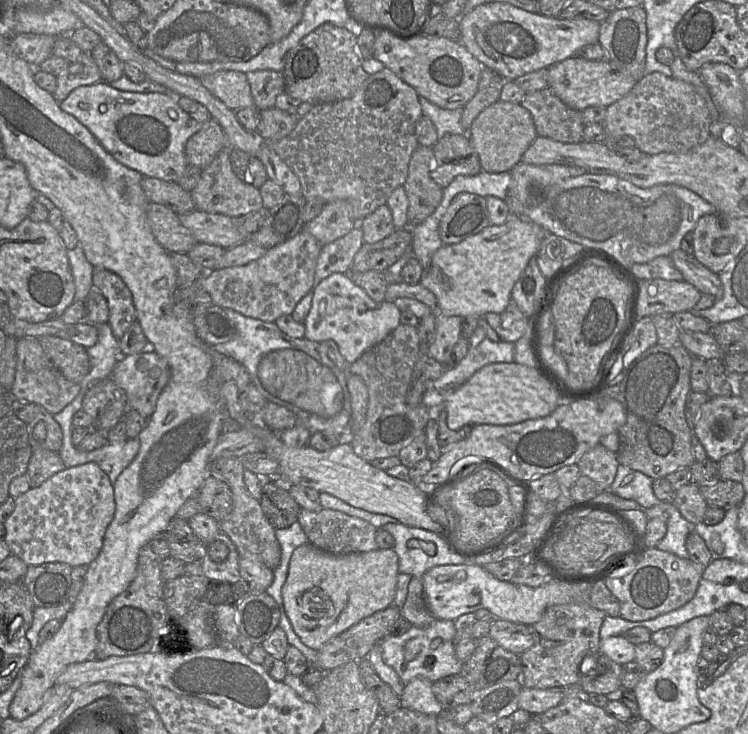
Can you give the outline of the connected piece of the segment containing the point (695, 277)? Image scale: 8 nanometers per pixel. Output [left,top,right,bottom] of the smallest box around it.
[669,249,723,299]

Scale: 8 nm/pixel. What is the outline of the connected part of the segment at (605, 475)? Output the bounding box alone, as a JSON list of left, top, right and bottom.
[577,443,620,490]

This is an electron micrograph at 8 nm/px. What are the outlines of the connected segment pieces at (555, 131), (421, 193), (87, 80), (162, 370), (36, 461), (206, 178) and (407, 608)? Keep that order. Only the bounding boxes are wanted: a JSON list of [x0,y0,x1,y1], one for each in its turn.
[[520,88,583,143],[403,145,443,227],[53,53,102,102],[110,348,171,420],[26,449,65,488],[189,148,263,218],[400,577,435,628]]

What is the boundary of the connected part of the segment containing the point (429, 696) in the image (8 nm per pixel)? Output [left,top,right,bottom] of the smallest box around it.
[400,677,443,717]

